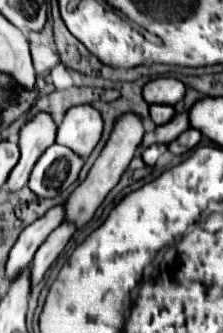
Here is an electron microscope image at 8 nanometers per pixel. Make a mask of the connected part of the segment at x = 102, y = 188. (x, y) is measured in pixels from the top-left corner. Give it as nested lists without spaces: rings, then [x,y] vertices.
[[[121,116],[115,122],[115,128],[111,132],[111,138],[105,144],[105,148],[103,148],[101,156],[97,158],[97,162],[93,164],[89,176],[67,198],[67,202],[63,206],[65,208],[63,222],[69,222],[75,228],[81,228],[81,226],[85,226],[93,218],[93,214],[99,208],[99,204],[105,200],[105,196],[109,194],[109,190],[119,182],[121,174],[127,170],[127,166],[129,166],[129,162],[131,162],[131,158],[135,154],[135,148],[143,140],[143,134],[145,134],[145,130],[143,130],[143,124],[141,124],[139,116]]]

